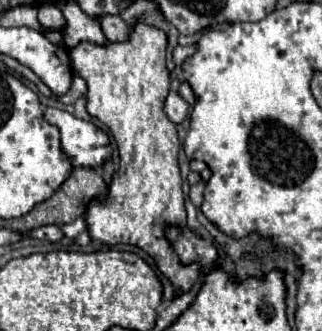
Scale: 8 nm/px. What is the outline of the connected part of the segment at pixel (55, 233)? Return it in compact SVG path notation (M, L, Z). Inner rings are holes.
M44 225L44 227L38 227L34 231L30 231L32 237L38 237L38 239L48 239L48 241L60 241L64 237L62 229L58 225Z

